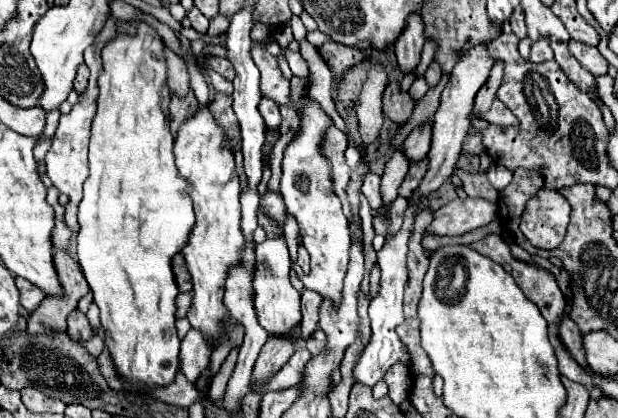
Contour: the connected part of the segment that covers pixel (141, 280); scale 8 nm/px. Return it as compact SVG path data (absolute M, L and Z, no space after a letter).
M129 19L127 21L135 33L117 33L111 41L105 43L101 57L103 57L103 71L97 79L99 85L99 97L97 97L97 115L93 119L91 127L91 143L89 143L89 171L91 177L85 185L83 199L79 203L79 223L81 231L77 235L77 253L79 253L79 265L81 271L93 291L93 301L101 309L101 325L105 329L105 345L111 351L113 363L117 373L125 381L125 391L127 393L139 393L143 387L153 387L153 385L169 385L177 373L177 357L179 357L179 339L177 339L177 329L175 329L175 297L177 297L177 285L175 277L171 273L171 257L179 253L179 249L185 245L187 235L191 233L191 225L195 223L193 207L191 207L191 185L187 179L183 179L177 171L175 165L175 155L173 155L173 133L169 129L169 101L171 101L171 89L167 85L167 59L163 55L165 43L161 35L157 33L155 27L141 19Z

